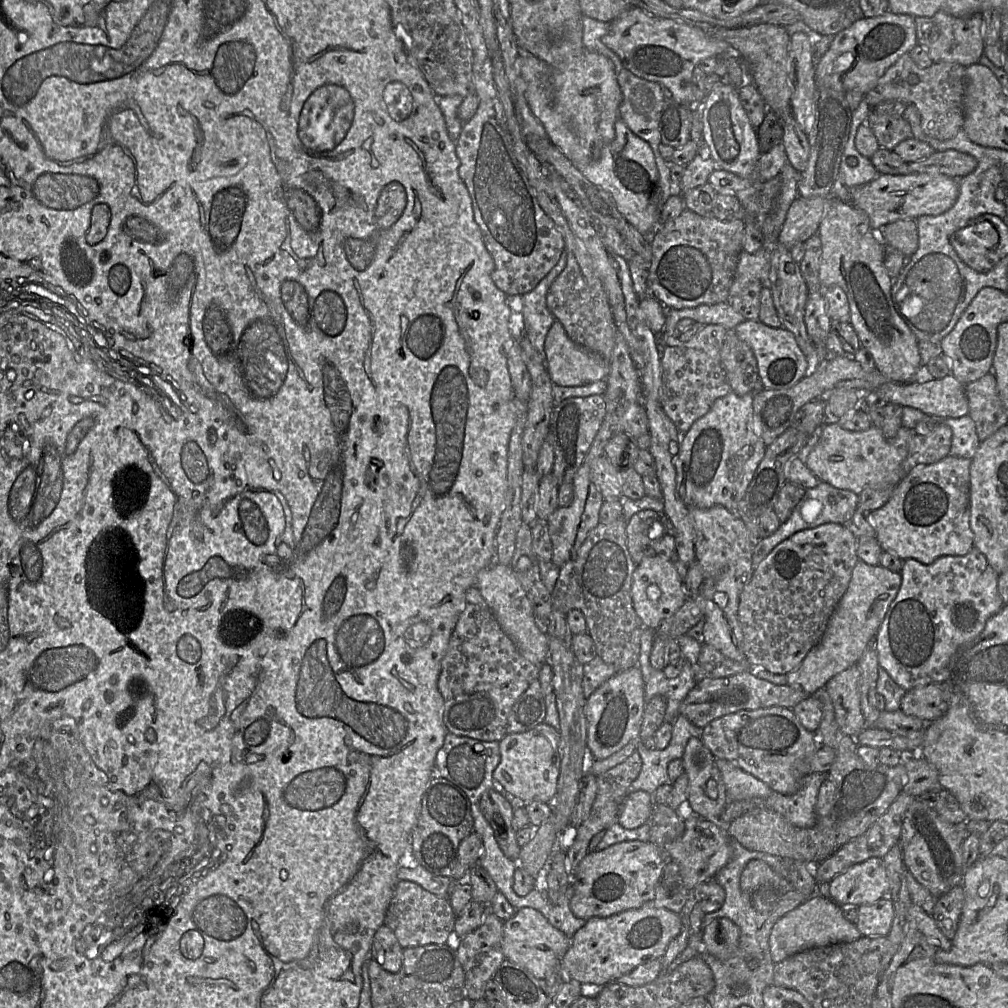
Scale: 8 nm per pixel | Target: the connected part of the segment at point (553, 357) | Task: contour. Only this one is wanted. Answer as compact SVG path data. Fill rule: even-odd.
M557 319L552 324L544 345L545 365L554 384L561 386L583 386L600 380L607 380L610 372L610 360L573 342L563 325Z

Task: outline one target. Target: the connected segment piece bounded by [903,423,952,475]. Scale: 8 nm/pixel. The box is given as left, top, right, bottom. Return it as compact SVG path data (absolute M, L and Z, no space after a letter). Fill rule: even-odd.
M938 423L927 435L915 434L903 462L905 475L917 465L930 465L944 459L950 453L951 443L952 429L944 423Z

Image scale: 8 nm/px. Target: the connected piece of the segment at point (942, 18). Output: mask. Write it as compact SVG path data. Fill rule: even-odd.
M937 12L932 17L914 17L914 20L917 43L934 63L948 62L968 67L978 63L984 54L981 14L959 18L944 12Z

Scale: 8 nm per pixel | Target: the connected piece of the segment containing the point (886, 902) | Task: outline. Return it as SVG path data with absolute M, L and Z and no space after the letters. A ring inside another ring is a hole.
M889 897L858 907L855 926L863 936L883 937L891 930L894 905Z

